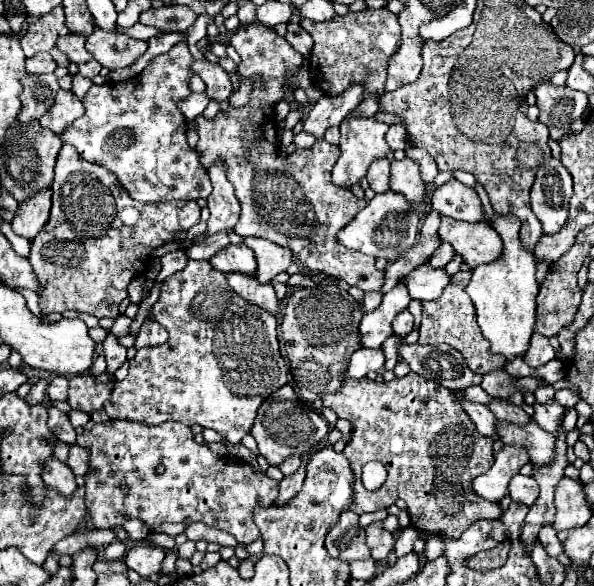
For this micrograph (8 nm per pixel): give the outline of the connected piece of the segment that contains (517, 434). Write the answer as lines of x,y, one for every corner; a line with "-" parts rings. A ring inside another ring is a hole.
496,420
496,434
504,444
524,446
530,454
530,460
538,466
548,464
554,458
554,434
542,430
534,420
530,420
526,426

